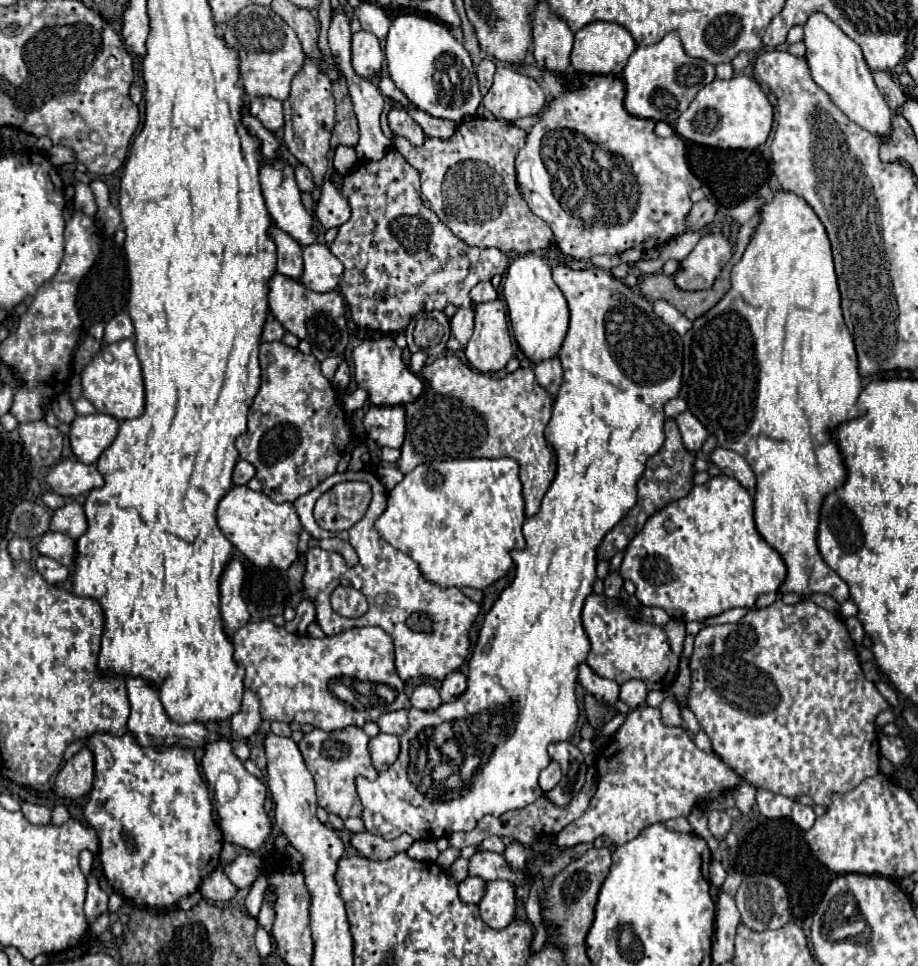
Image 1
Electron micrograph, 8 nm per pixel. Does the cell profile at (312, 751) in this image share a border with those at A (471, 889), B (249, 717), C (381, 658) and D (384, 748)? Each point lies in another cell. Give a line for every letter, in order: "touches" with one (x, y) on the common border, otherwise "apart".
A: apart
B: apart
C: touches (338, 728)
D: touches (370, 757)

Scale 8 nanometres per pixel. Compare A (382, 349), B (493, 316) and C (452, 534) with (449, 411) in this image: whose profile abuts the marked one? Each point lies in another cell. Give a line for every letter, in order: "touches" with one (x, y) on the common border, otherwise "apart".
A: touches (421, 393)
B: touches (481, 371)
C: touches (520, 482)

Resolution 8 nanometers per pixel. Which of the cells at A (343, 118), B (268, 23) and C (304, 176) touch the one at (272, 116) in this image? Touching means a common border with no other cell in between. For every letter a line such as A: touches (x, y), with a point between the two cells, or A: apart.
A: apart
B: touches (267, 96)
C: apart

